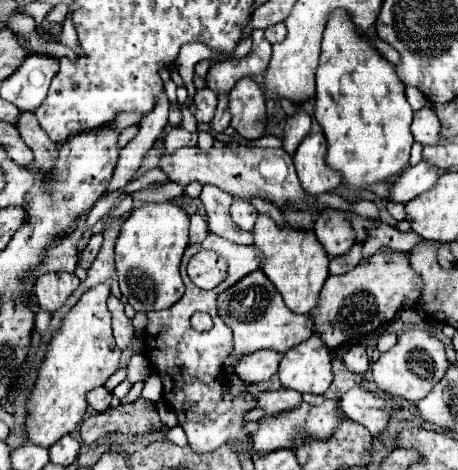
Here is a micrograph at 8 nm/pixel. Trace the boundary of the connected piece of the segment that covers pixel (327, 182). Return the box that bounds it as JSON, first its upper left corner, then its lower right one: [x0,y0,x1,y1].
[292,132,340,196]

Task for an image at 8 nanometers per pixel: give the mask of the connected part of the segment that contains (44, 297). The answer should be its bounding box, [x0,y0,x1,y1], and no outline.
[34,274,80,314]

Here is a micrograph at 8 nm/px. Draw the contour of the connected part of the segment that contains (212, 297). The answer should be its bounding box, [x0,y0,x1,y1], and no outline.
[146,232,258,453]

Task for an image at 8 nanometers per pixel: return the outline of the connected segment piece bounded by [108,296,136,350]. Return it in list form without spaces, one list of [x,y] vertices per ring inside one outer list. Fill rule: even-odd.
[[[110,296],[108,308],[110,308],[110,312],[112,312],[112,326],[114,326],[116,346],[118,346],[120,350],[126,350],[126,348],[130,348],[130,346],[134,344],[134,340],[136,340],[136,336],[134,336],[134,326],[132,326],[132,322],[130,322],[130,318],[124,314],[124,304],[122,304],[118,298]]]

